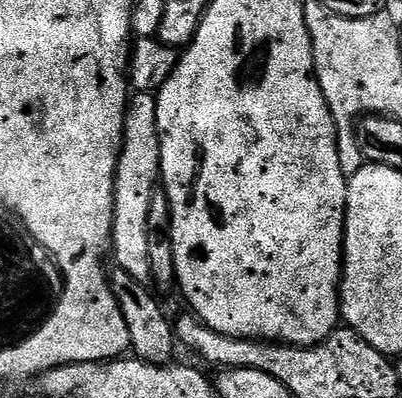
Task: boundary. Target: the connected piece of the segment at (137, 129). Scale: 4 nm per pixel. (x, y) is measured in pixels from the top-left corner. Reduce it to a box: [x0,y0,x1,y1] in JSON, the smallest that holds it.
[111,92,161,286]

